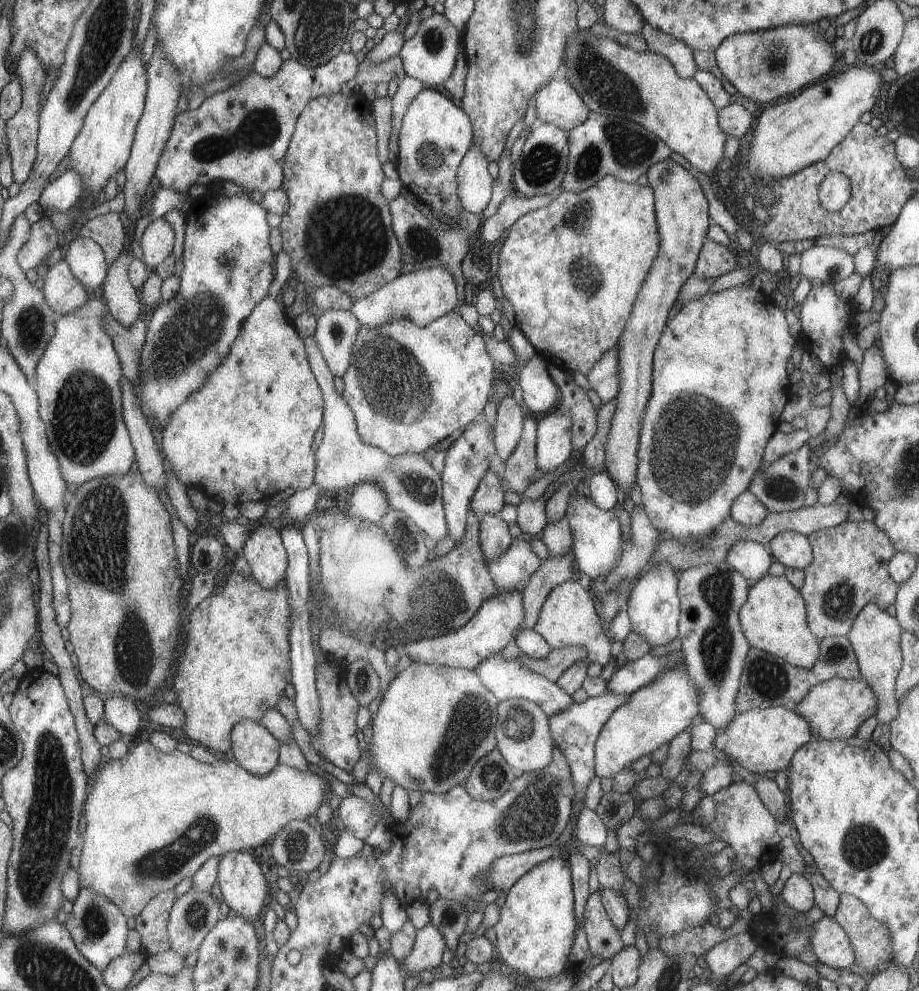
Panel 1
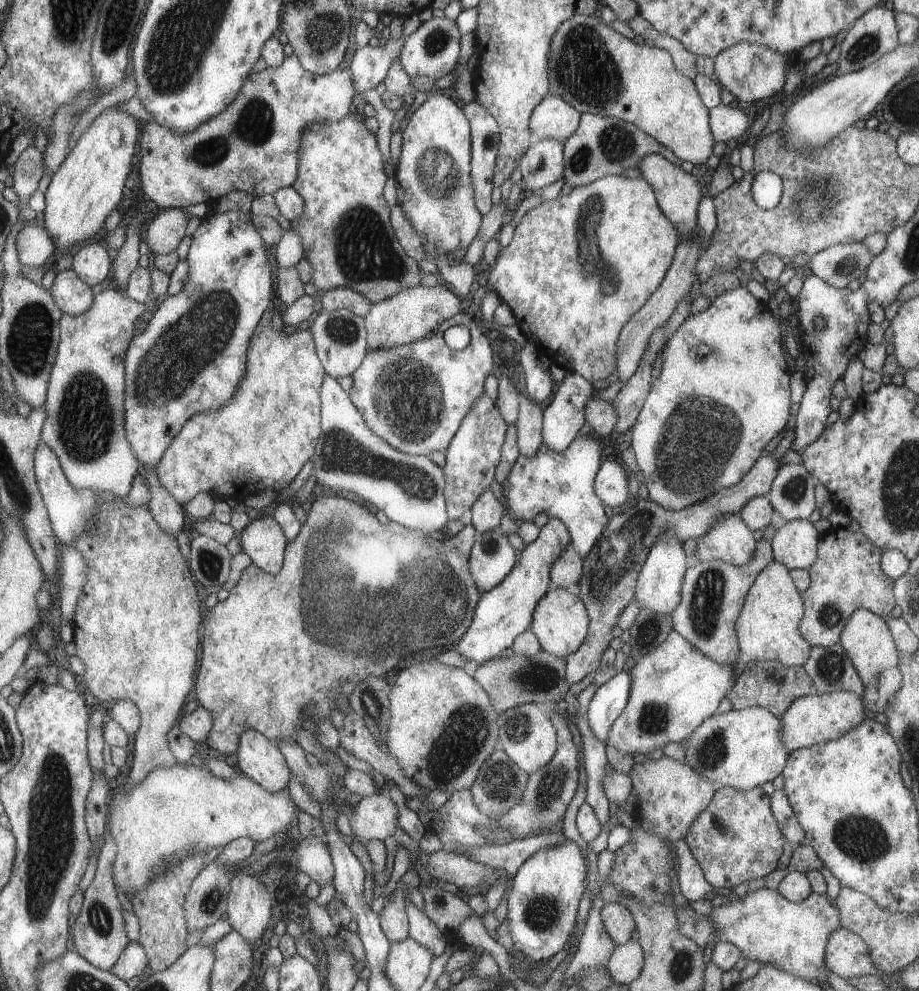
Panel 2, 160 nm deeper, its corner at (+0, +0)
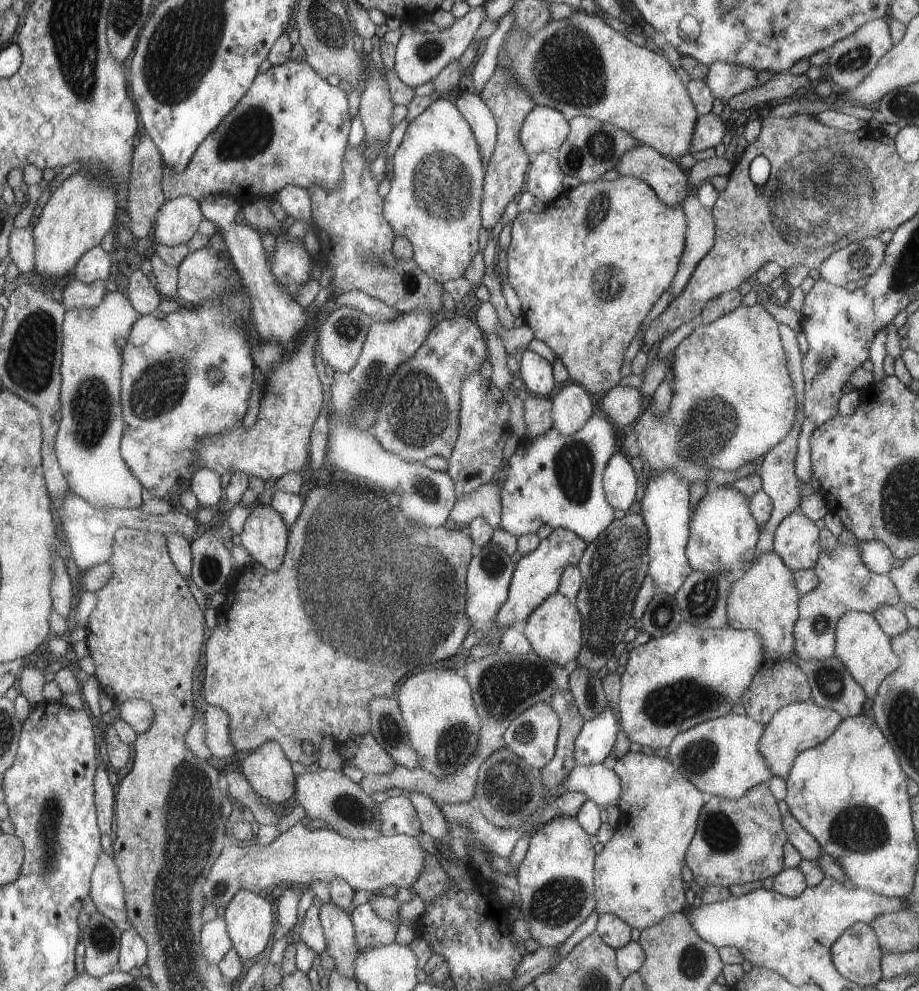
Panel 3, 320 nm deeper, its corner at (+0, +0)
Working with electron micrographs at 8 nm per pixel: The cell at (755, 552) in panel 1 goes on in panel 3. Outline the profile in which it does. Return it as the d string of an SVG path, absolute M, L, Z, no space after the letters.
M709 485L706 493L697 501L693 511L692 522L685 558L694 571L711 572L717 568L721 571L747 570L755 558L757 526L749 512L749 498L733 487Z

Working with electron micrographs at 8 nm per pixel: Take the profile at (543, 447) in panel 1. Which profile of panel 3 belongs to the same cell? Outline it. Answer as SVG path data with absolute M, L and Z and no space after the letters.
M571 380L561 384L558 392L551 395L550 401L552 426L562 435L569 435L581 428L595 410L585 389Z

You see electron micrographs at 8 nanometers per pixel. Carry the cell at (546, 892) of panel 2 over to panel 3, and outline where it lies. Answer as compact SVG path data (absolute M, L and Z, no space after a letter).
M557 815L552 818L552 821L543 823L543 826L540 826L529 839L527 850L523 860L518 864L518 873L515 877L518 884L517 892L519 892L519 915L525 920L531 932L527 937L533 938L538 946L542 947L557 947L557 944L562 944L563 940L589 916L589 912L596 908L596 900L593 900L593 873L593 848L589 844L589 836L577 819L569 815Z

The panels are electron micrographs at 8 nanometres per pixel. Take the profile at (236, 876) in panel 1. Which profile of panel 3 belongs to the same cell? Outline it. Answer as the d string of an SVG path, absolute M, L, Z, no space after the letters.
M241 889L224 914L234 947L243 962L253 960L269 946L275 930L271 902L251 890Z

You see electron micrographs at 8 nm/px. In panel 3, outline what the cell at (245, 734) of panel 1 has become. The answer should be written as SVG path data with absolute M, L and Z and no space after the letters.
M266 742L252 751L242 766L245 776L266 803L283 804L297 792L293 764L278 742Z

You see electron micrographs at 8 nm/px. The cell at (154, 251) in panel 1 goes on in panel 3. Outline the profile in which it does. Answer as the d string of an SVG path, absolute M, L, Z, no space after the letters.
M196 198L171 199L161 207L152 236L156 244L175 246L189 242L197 234L203 217L204 211Z

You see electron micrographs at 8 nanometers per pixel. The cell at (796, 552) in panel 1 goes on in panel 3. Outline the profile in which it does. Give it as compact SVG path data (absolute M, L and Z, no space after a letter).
M797 510L789 513L775 528L772 550L780 555L785 566L793 573L799 569L812 569L819 554L817 526Z

